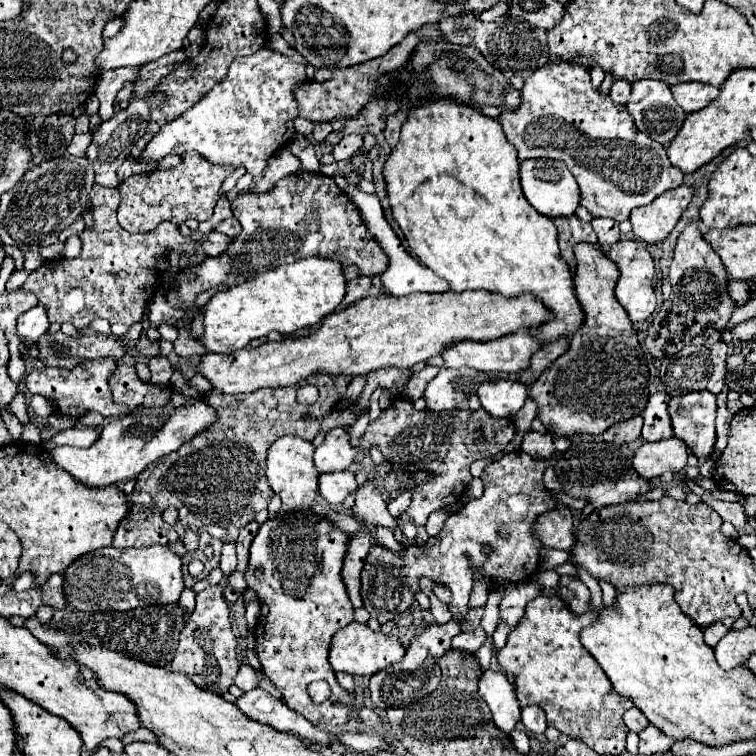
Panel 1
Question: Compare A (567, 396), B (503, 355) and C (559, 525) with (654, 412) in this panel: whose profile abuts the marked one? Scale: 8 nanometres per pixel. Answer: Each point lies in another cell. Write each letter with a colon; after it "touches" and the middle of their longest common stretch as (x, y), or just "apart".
A: touches (646, 402)
B: apart
C: apart

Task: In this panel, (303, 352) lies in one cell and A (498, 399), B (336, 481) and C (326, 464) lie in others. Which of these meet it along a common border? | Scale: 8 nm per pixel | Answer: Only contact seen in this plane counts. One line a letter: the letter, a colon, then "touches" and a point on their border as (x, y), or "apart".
A: apart
B: apart
C: apart

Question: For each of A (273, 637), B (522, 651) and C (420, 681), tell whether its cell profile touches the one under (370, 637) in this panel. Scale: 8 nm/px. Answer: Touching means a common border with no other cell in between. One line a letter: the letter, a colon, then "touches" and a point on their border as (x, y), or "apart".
A: touches (330, 644)
B: apart
C: touches (389, 665)

